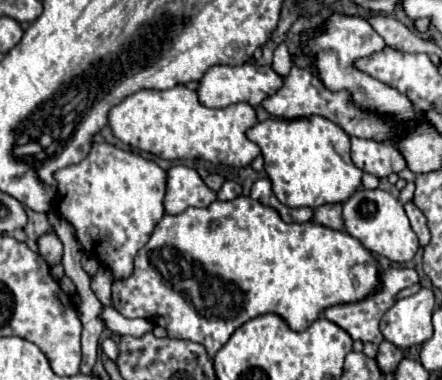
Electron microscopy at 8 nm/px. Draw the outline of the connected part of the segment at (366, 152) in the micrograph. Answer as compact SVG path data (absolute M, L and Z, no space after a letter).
M352 138L352 162L376 178L386 178L392 172L406 168L406 160L392 144L380 144L374 140Z

